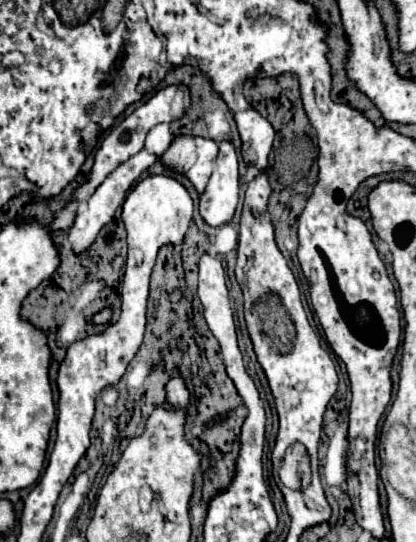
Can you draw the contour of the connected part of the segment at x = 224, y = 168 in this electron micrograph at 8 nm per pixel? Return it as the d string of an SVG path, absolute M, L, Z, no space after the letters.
M219 142L217 166L205 186L199 212L209 226L227 224L239 202L239 172L237 172L237 152L233 144Z

